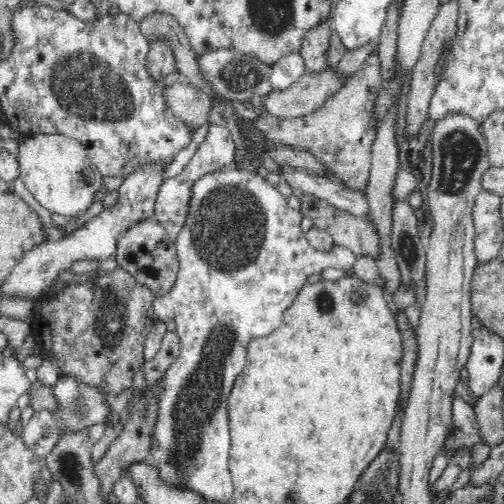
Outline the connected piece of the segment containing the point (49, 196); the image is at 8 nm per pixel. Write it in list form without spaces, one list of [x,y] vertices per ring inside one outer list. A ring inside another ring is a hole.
[[[38,132],[20,137],[17,142],[19,178],[46,210],[74,218],[89,212],[99,194],[103,176],[78,140],[62,134]]]

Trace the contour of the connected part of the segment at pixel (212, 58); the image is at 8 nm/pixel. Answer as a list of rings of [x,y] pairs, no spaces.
[[[218,49],[209,53],[198,55],[198,62],[204,78],[212,84],[214,90],[232,100],[250,100],[254,94],[268,96],[275,89],[270,82],[272,68],[270,64],[257,58],[253,54],[236,52],[230,49]]]

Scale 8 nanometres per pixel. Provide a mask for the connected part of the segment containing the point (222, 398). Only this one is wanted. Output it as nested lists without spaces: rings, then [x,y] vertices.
[[[233,161],[230,164],[218,166],[214,172],[206,172],[200,178],[196,178],[196,182],[190,188],[187,218],[174,242],[179,260],[179,268],[176,274],[177,279],[174,286],[164,296],[155,297],[152,302],[152,309],[157,320],[163,322],[174,321],[176,324],[176,332],[180,338],[181,348],[178,358],[176,358],[164,373],[164,393],[159,396],[157,419],[155,429],[153,430],[156,434],[156,446],[149,451],[149,463],[159,468],[159,475],[164,480],[167,480],[167,482],[171,482],[171,484],[183,484],[183,486],[187,486],[188,488],[194,488],[208,500],[219,500],[220,502],[228,503],[233,498],[232,481],[230,481],[229,471],[231,436],[229,433],[227,402],[234,382],[241,374],[244,364],[246,364],[245,356],[247,354],[248,344],[253,339],[269,336],[271,332],[276,331],[282,325],[283,313],[294,302],[296,294],[307,283],[309,276],[312,274],[321,274],[322,271],[330,267],[346,271],[356,262],[357,256],[346,247],[333,245],[330,251],[320,251],[312,247],[308,241],[308,237],[300,227],[302,219],[302,213],[297,209],[292,210],[288,206],[286,198],[272,184],[267,183],[266,179],[259,176],[257,168],[252,164],[234,163]]]

